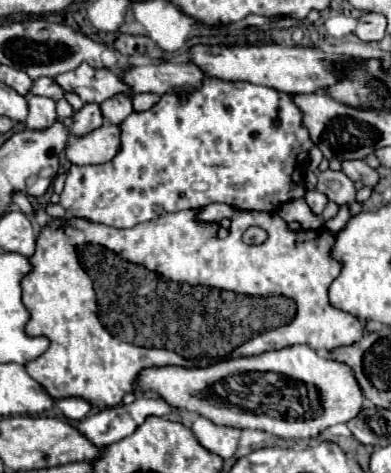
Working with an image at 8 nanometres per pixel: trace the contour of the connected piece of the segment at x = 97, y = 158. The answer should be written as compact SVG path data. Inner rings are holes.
M102 125L86 137L70 139L66 157L74 165L102 165L116 157L120 151L120 129L118 125Z

